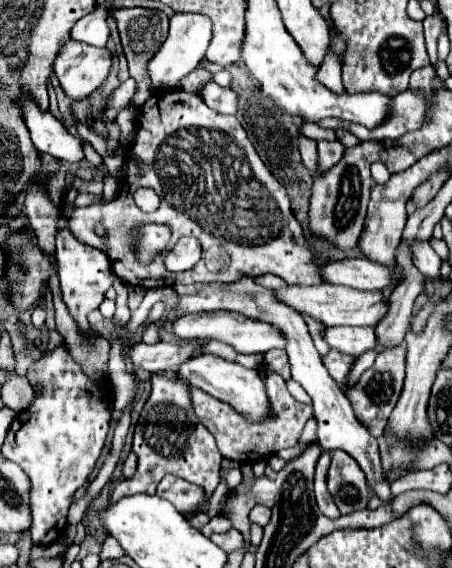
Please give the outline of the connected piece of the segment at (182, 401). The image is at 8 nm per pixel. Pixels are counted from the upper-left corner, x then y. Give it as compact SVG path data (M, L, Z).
M155 377L151 379L151 395L141 411L139 423L135 427L135 439L133 439L133 451L139 457L137 473L131 479L123 479L115 485L111 499L117 501L125 495L135 493L155 493L157 483L167 473L173 473L175 477L183 477L185 481L191 481L195 485L201 485L207 491L207 497L215 491L219 483L219 469L221 469L221 453L213 441L213 435L209 429L205 429L201 423L193 423L193 407L189 399L189 387L185 381L169 381Z

